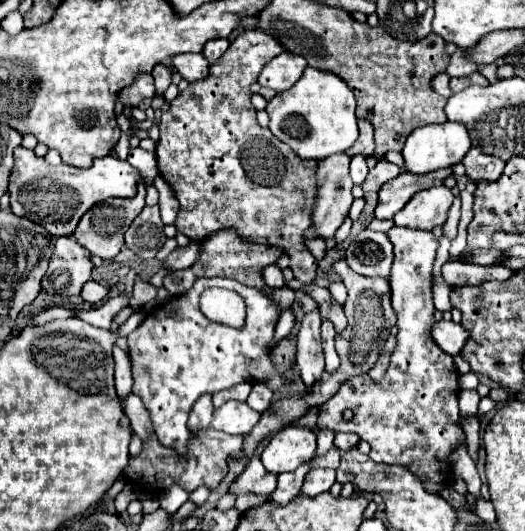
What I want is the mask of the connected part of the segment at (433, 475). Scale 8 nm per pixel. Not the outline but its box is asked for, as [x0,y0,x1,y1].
[318,227,464,493]

